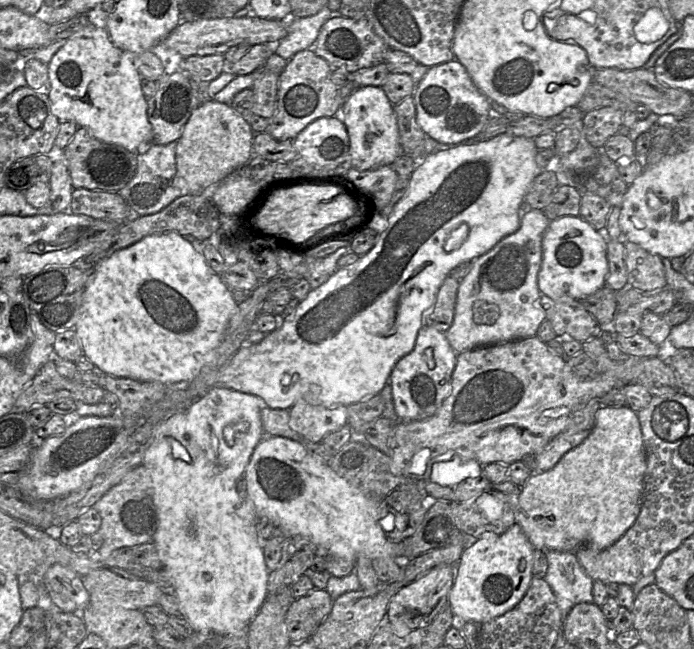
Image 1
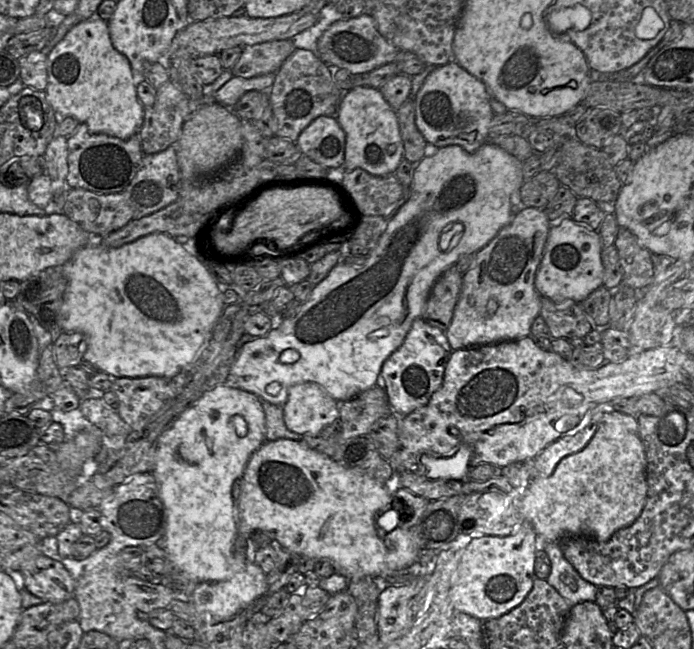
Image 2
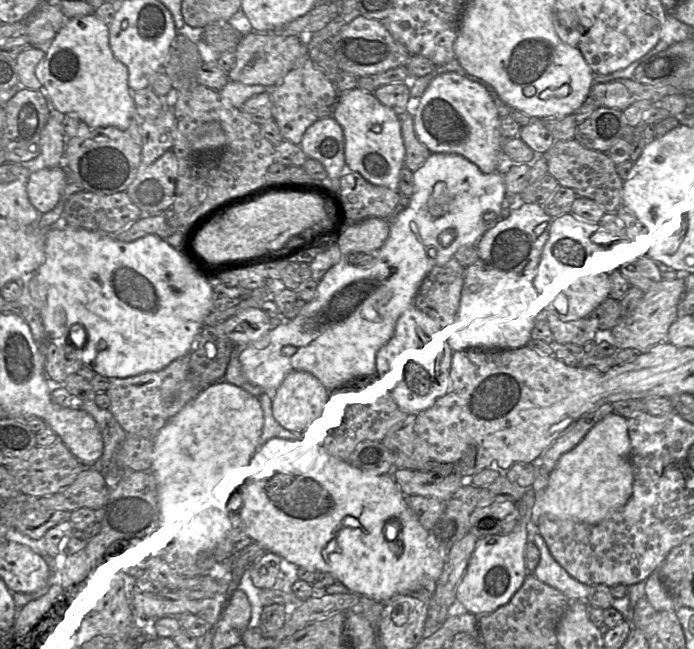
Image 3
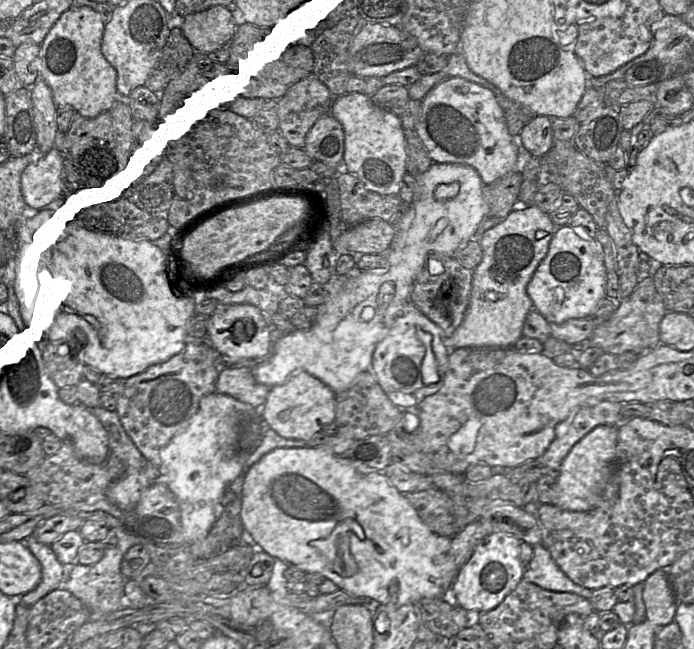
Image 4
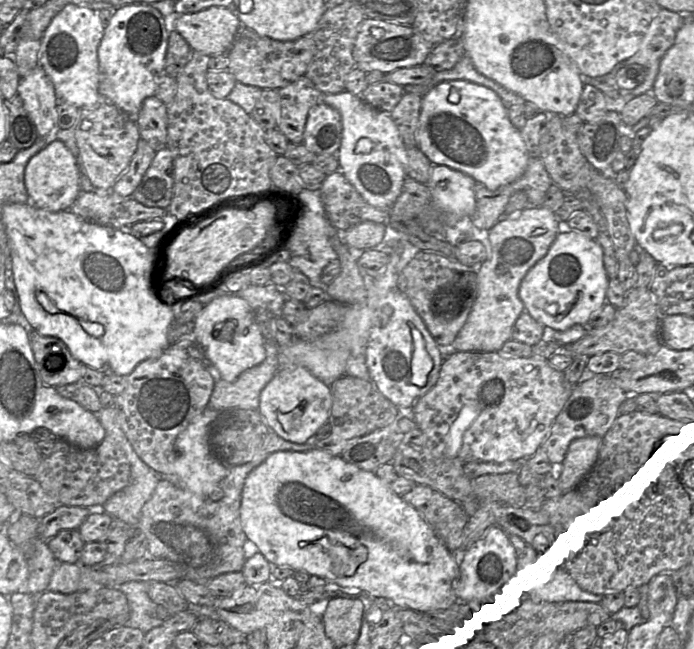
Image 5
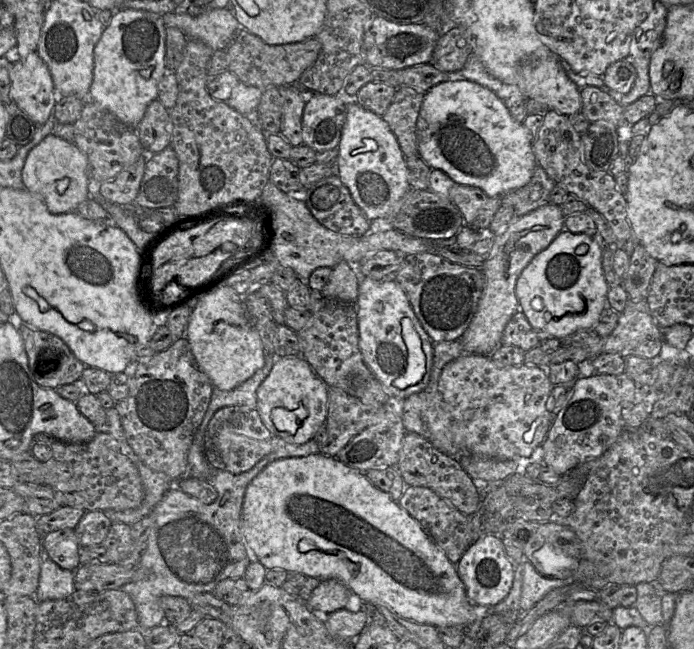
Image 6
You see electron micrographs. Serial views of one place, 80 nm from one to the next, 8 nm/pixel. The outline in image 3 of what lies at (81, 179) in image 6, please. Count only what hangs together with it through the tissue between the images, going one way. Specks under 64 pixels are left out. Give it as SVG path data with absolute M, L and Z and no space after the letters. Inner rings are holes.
M62 164L31 172L27 183L30 203L41 214L49 212L60 201L65 185L66 171Z

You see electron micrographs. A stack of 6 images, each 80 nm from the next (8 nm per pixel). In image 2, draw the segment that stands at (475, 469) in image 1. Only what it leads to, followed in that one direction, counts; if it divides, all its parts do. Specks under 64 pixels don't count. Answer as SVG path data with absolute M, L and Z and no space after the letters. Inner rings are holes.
M468 447L461 448L450 458L435 458L426 453L420 455L420 463L425 469L423 477L427 479L470 477L471 461Z

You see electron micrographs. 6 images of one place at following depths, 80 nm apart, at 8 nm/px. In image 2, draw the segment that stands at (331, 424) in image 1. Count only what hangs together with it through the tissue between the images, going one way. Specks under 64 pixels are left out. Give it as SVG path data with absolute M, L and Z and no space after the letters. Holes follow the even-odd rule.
M312 382L292 386L282 410L286 427L302 436L319 436L326 426L339 419L339 402L336 402L323 387Z

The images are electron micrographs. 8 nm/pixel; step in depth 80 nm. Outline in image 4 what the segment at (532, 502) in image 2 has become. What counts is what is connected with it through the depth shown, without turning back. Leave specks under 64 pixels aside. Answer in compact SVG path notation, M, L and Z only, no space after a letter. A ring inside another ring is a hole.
M602 425L595 427L572 447L555 475L553 505L568 511L585 512L602 503L603 492L614 472L617 439L617 426Z

